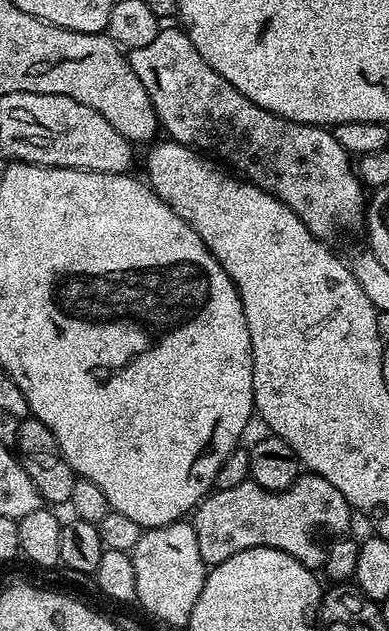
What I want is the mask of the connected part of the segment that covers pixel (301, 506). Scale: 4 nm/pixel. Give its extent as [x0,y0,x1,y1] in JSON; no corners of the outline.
[192,474,352,570]

